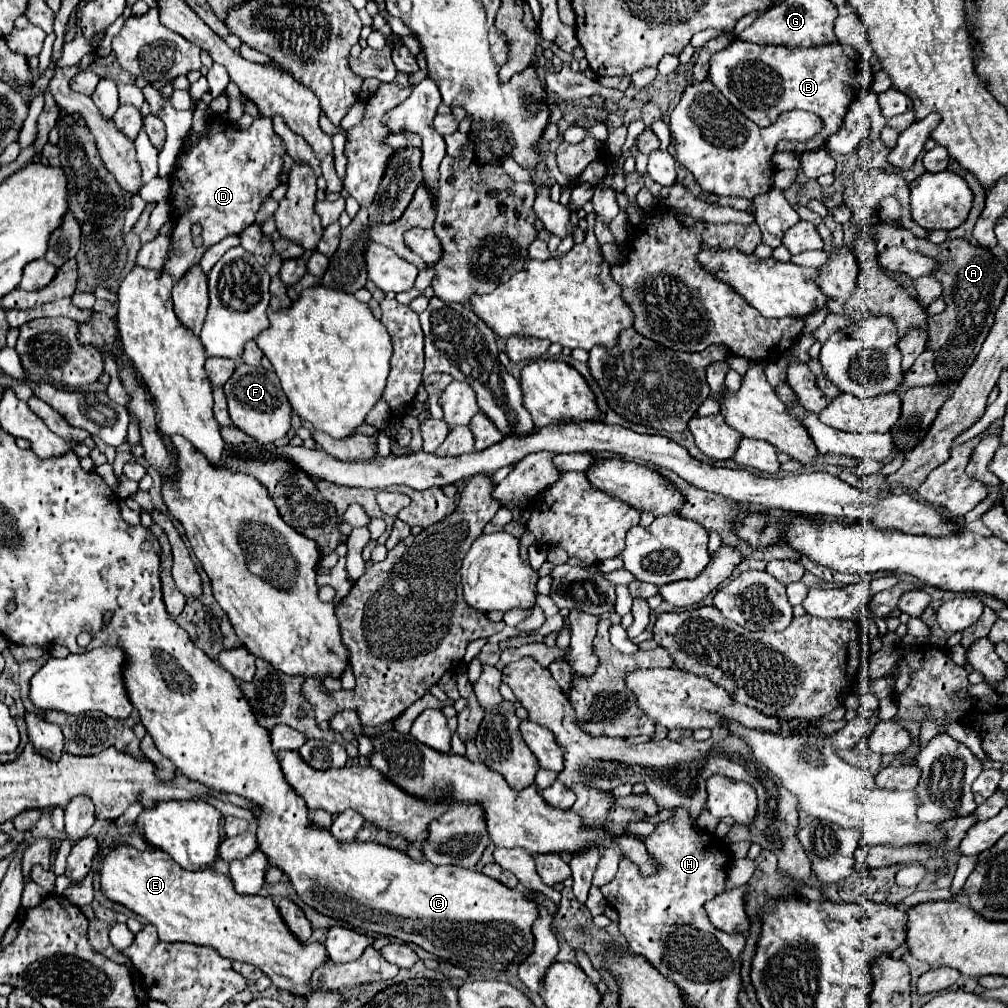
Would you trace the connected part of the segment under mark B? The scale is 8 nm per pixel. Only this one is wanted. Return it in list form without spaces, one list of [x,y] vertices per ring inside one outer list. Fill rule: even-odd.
[[[740,38],[732,40],[724,50],[710,58],[710,82],[726,96],[726,100],[750,118],[756,126],[770,126],[782,112],[808,110],[820,116],[822,132],[806,142],[782,140],[778,152],[796,152],[822,148],[830,134],[834,134],[846,116],[848,106],[858,96],[856,74],[862,64],[860,54],[852,46],[826,44],[812,48],[792,48],[778,44],[752,44]]]

